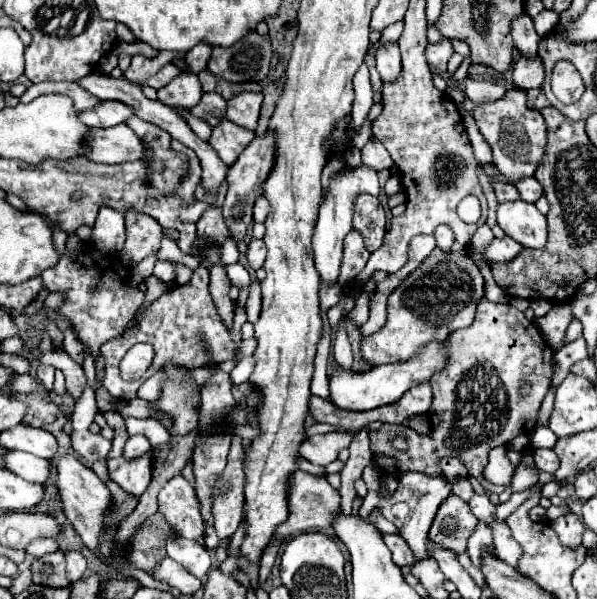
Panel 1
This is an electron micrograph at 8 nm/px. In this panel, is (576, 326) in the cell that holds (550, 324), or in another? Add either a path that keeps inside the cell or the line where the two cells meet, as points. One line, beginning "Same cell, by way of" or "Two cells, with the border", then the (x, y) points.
Two cells, with the border (563, 346), (566, 330), (574, 318)

